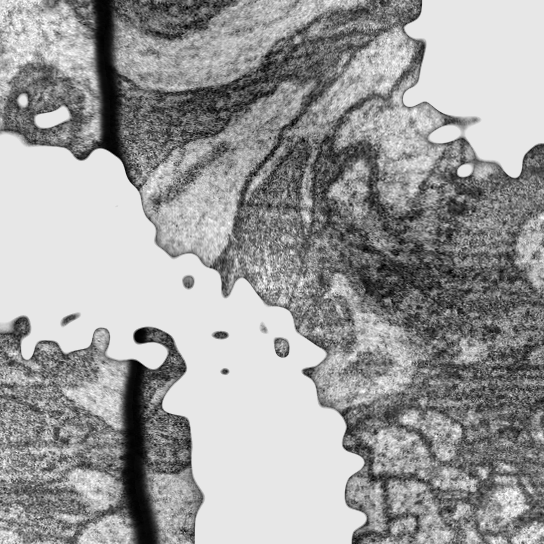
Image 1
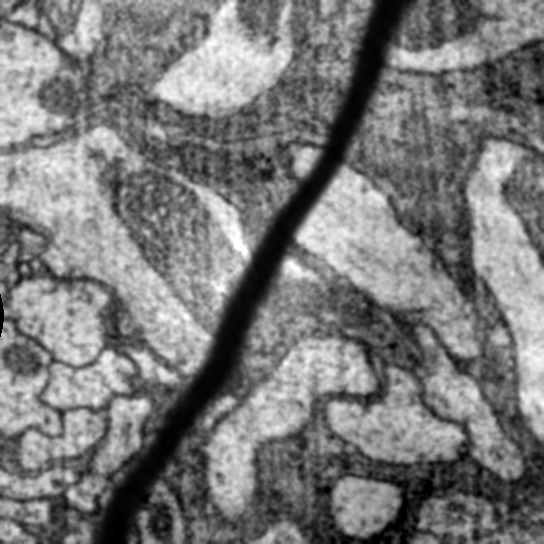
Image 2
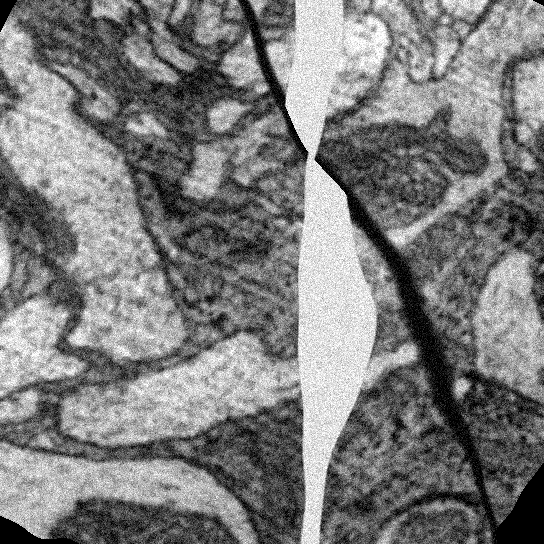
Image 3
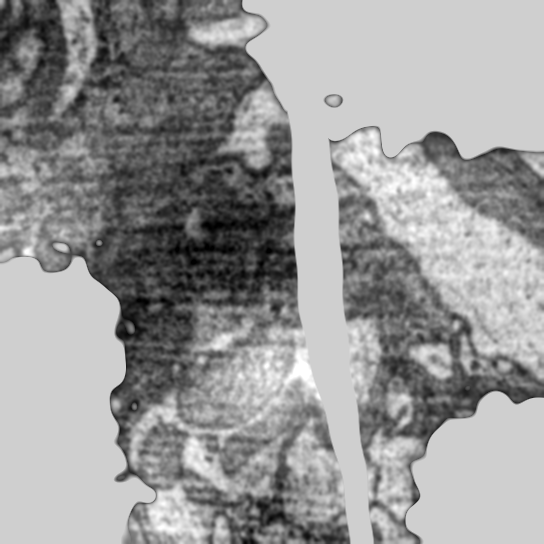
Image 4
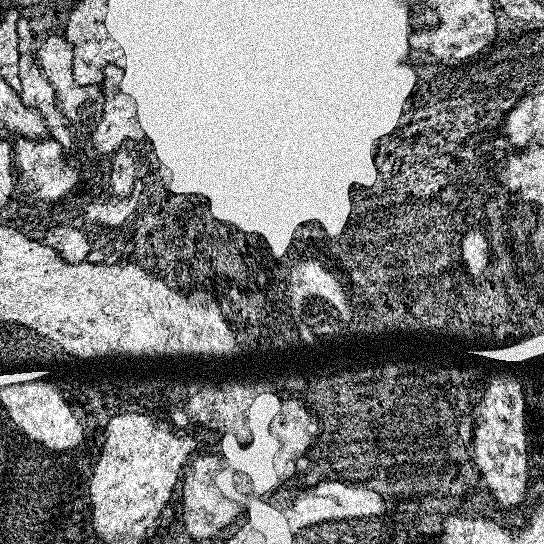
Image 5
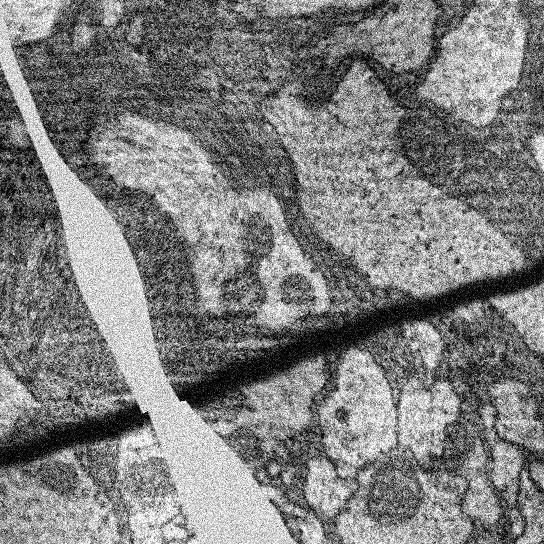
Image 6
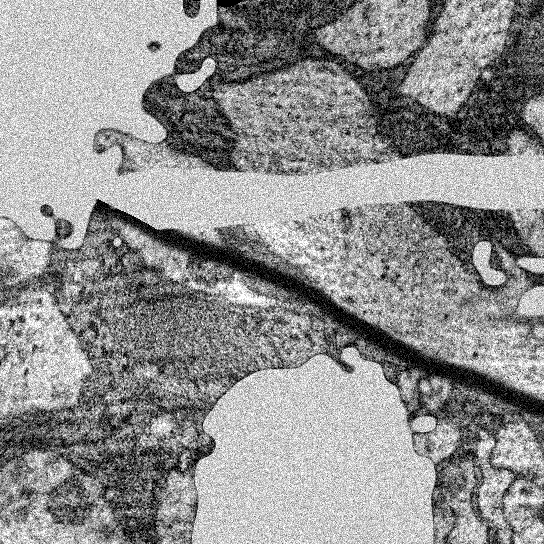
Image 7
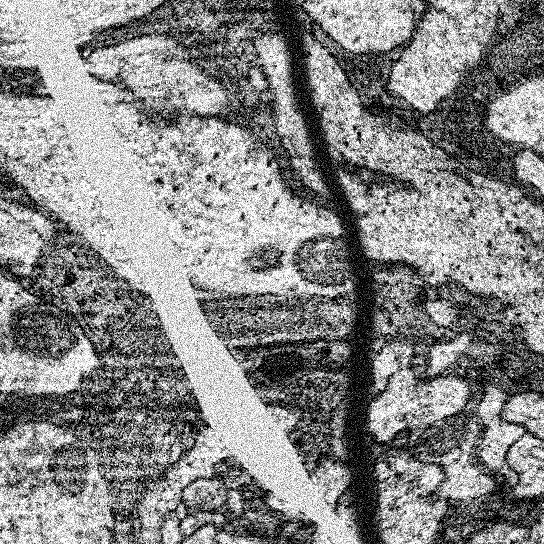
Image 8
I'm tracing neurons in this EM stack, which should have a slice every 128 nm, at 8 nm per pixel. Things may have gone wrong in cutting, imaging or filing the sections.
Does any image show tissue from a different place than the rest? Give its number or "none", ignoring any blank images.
none

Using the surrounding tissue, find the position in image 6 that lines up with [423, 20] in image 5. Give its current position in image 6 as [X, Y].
[64, 479]

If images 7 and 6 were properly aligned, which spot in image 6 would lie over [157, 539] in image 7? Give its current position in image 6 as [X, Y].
[126, 505]

